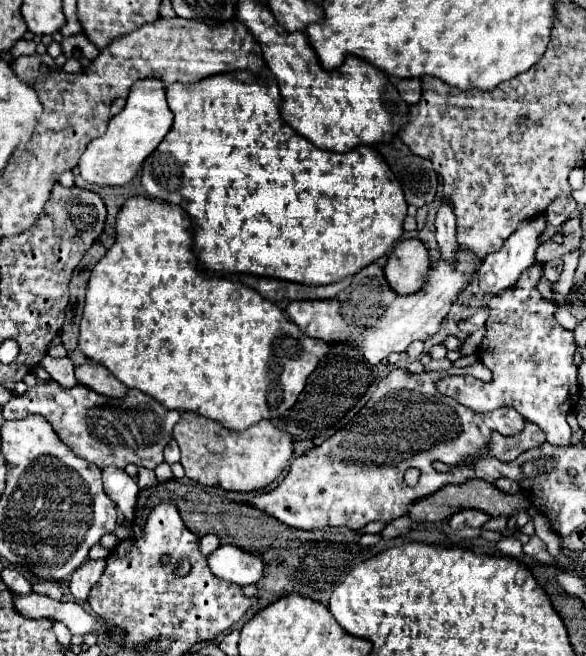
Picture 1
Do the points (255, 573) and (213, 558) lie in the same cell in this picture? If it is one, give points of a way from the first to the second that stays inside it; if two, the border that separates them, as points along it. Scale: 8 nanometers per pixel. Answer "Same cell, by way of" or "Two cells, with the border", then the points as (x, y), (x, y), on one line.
Same cell, by way of (253, 574)

